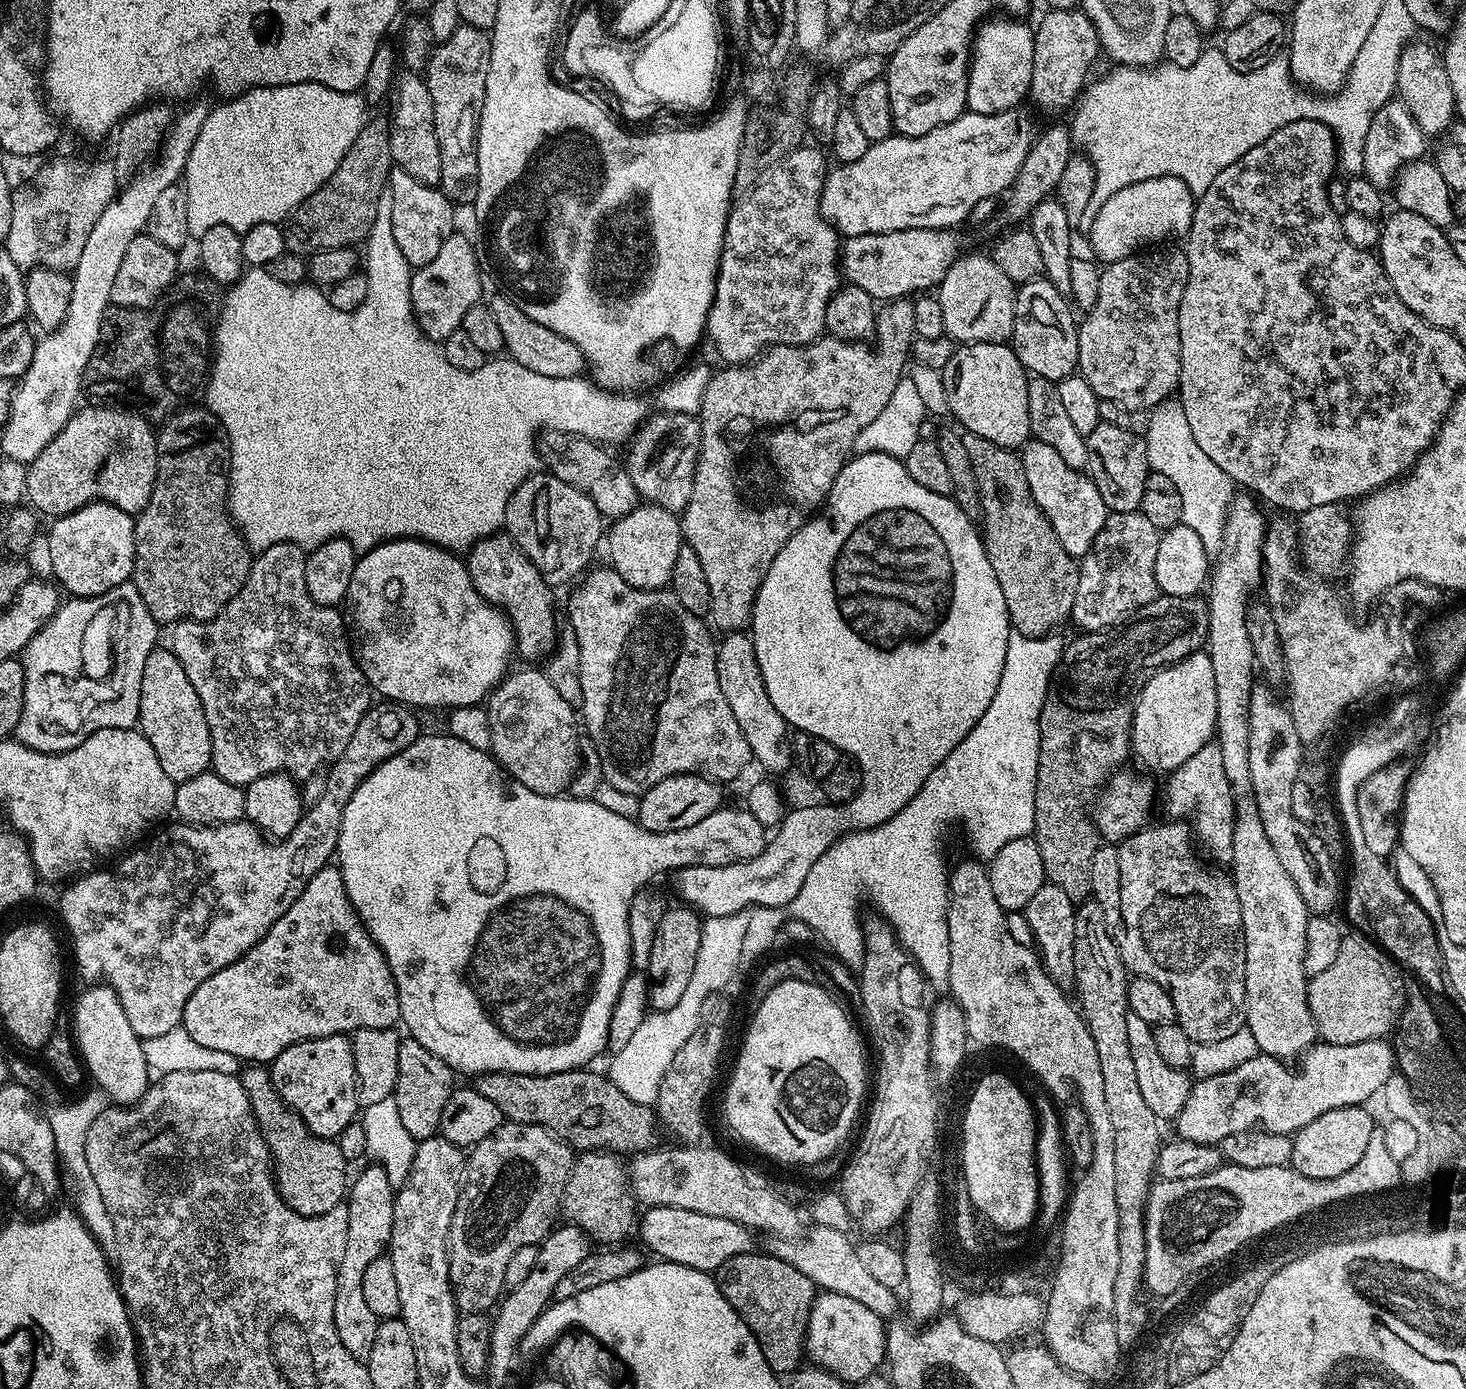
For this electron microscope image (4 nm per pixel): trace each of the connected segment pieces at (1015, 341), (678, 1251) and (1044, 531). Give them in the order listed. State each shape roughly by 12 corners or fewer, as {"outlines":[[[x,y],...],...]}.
{"outlines":[[[1019,285],[1010,347],[1025,372],[1059,381],[1078,368],[1069,297]],[[645,1207],[639,1243],[669,1264],[715,1273],[753,1251],[730,1218]],[[964,432],[1011,627],[1072,615],[1077,561],[1013,449]]]}

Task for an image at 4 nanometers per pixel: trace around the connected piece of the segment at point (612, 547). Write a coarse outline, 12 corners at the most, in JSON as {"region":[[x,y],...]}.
{"region":[[637,504],[606,532],[611,568],[638,590],[667,589],[680,516]]}

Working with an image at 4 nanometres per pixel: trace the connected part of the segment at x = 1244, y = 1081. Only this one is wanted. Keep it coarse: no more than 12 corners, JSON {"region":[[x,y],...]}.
{"region":[[1384,1038],[1317,1042],[1300,1072],[1258,1054],[1196,1080],[1175,1135],[1295,1134],[1367,1105],[1394,1072]]}

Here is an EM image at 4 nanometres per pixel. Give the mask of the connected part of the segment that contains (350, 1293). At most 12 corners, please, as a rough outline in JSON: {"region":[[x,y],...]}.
{"region":[[372,1162],[346,1197],[346,1254],[334,1326],[367,1362],[378,1317],[362,1295],[366,1266],[385,1255],[396,1193]]}

